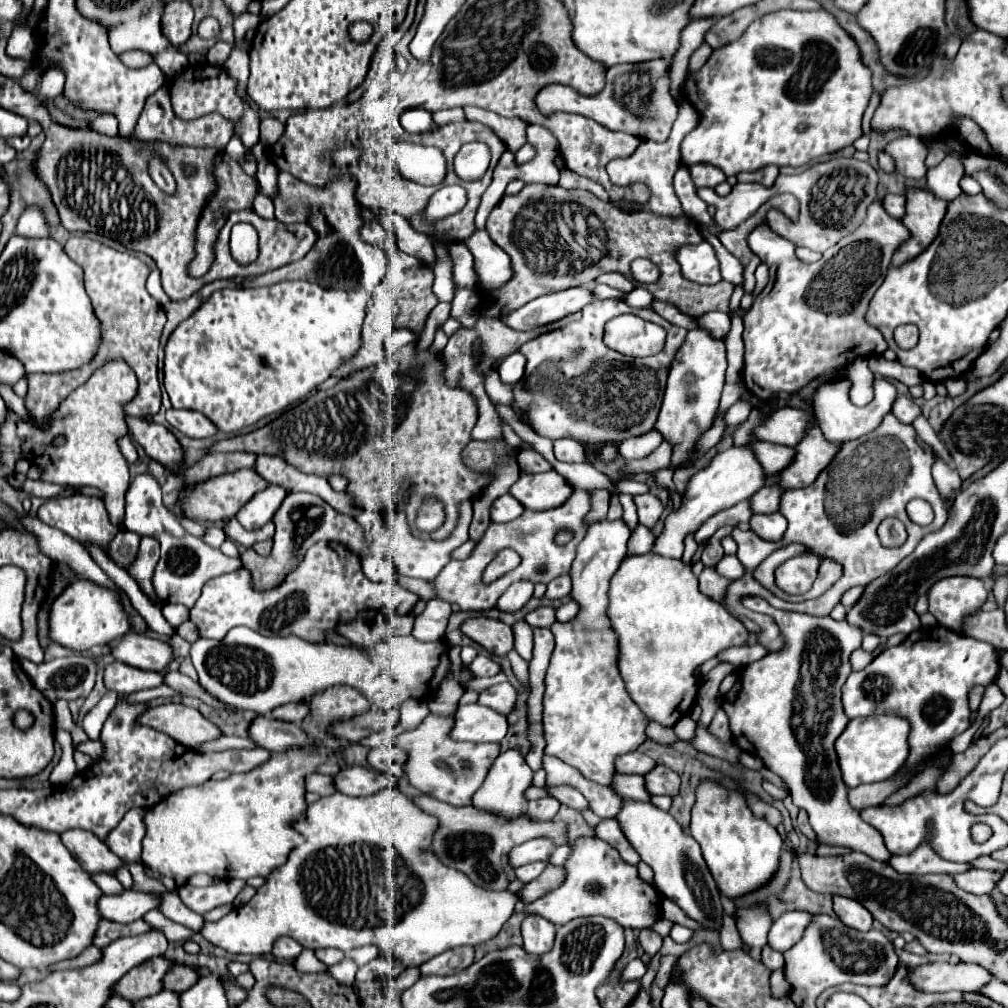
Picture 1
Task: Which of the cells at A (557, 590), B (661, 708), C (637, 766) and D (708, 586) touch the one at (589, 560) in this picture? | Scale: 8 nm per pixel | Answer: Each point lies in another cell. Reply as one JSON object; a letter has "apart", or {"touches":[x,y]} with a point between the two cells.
{"A":{"touches":[571,583]},"B":{"touches":[618,645]},"C":{"touches":[621,757]},"D":"apart"}

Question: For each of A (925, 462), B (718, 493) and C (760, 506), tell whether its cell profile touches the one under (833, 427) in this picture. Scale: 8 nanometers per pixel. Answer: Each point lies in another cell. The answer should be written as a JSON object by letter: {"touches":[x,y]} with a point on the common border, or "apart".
{"A":{"touches":[868,433]},"B":"apart","C":"apart"}

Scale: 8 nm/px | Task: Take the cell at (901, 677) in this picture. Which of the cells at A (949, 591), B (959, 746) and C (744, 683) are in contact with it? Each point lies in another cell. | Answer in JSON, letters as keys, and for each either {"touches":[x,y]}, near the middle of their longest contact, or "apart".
{"A":{"touches":[949,628]},"B":{"touches":[962,732]},"C":{"touches":[841,698]}}

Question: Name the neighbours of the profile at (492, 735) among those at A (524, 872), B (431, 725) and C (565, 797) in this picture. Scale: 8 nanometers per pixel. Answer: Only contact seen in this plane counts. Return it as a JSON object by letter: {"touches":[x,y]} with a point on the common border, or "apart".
{"A":"apart","B":{"touches":[467,741]},"C":"apart"}

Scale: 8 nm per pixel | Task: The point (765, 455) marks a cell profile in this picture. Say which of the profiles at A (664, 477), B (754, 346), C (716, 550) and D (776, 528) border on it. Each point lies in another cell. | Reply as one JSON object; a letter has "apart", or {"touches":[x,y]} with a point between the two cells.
{"A":"apart","B":"apart","C":"apart","D":"apart"}

